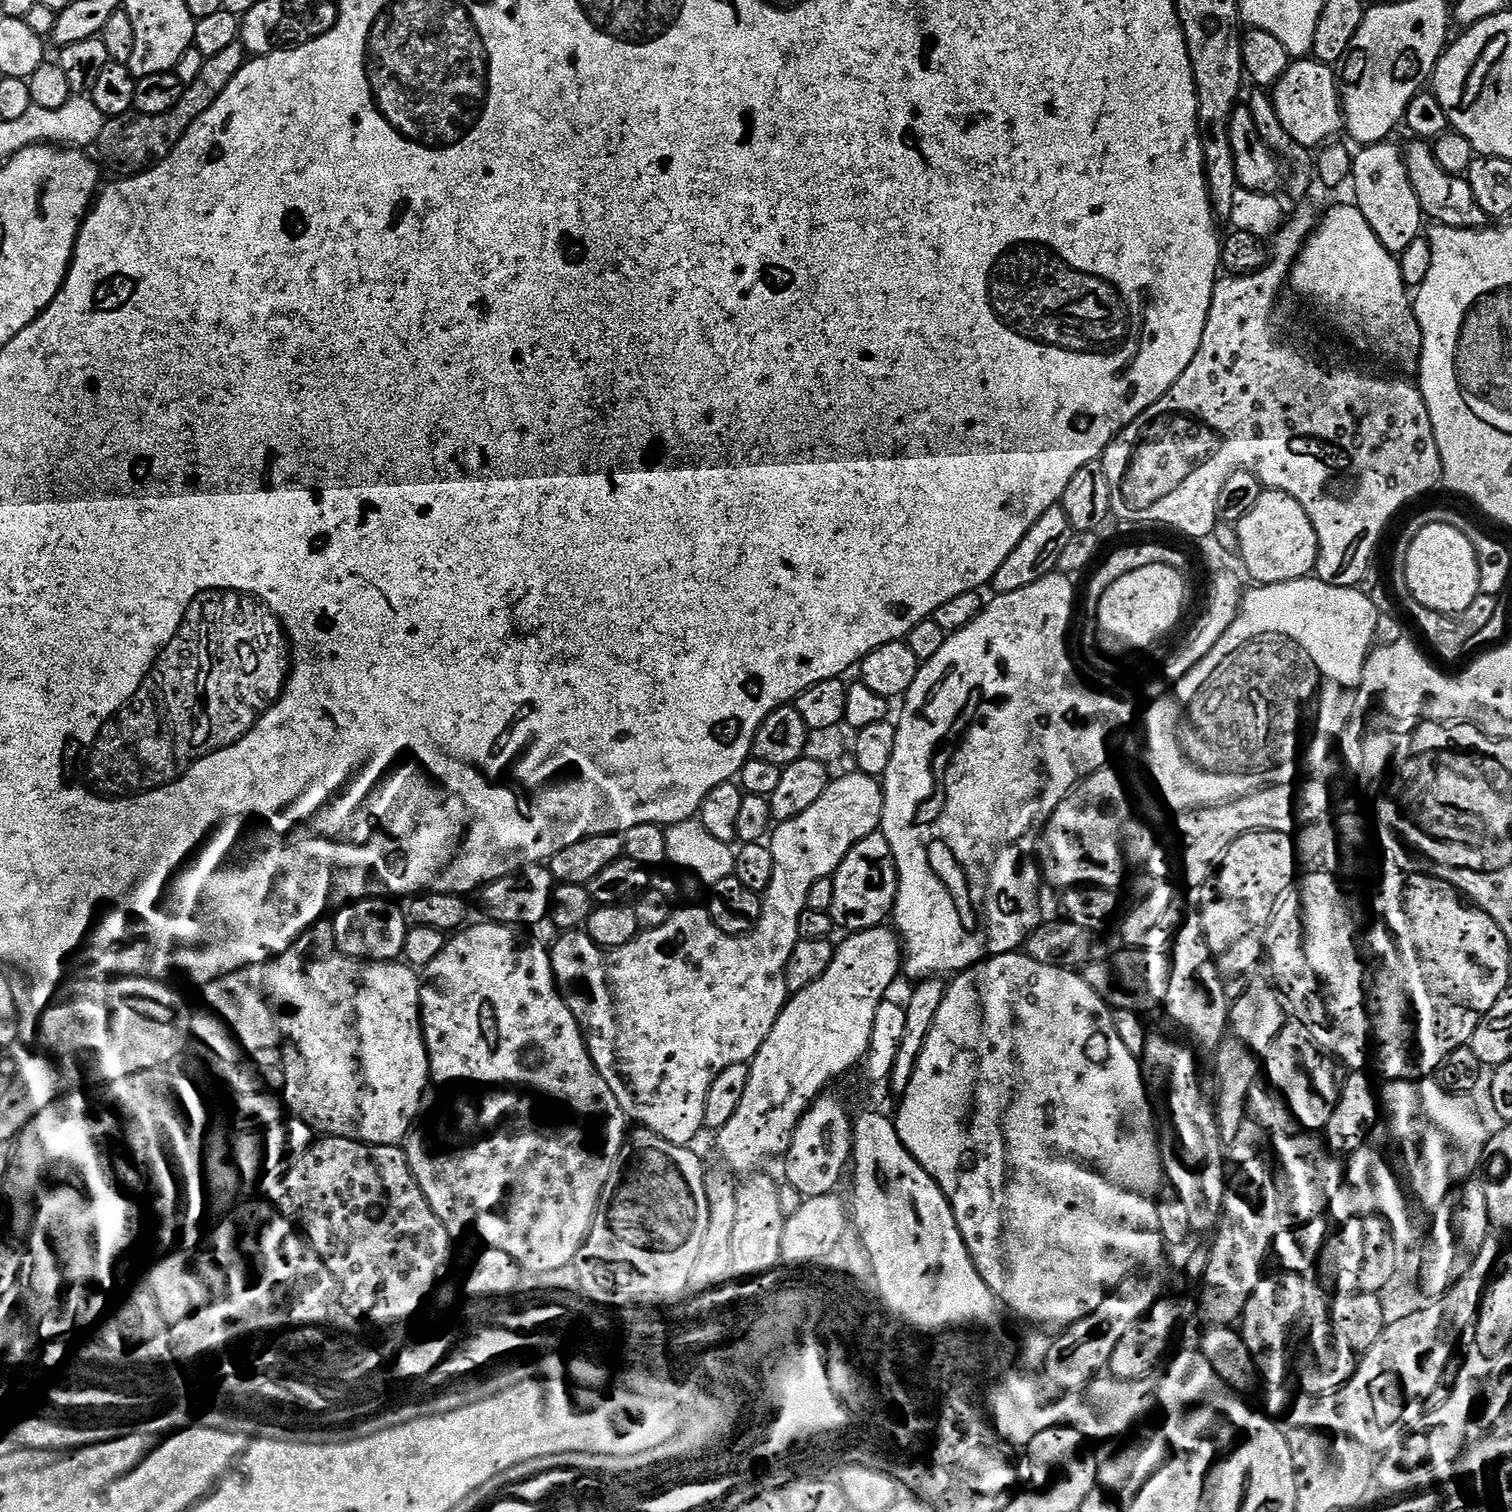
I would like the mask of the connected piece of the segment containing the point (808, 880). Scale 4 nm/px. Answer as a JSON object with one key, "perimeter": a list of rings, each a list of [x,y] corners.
{"perimeter":[[[853,771],[831,779],[822,797],[797,818],[781,821],[771,833],[768,845],[774,859],[774,871],[766,890],[761,893],[759,925],[794,926],[804,913],[808,892],[816,880],[835,875],[843,858],[862,838],[879,829],[884,792],[872,776]]]}

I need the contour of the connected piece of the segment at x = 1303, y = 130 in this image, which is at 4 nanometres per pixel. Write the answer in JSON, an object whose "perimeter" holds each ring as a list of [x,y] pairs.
{"perimeter":[[[1296,58],[1270,89],[1271,111],[1282,122],[1286,134],[1306,150],[1316,150],[1333,139],[1338,128],[1338,72],[1315,58]]]}

